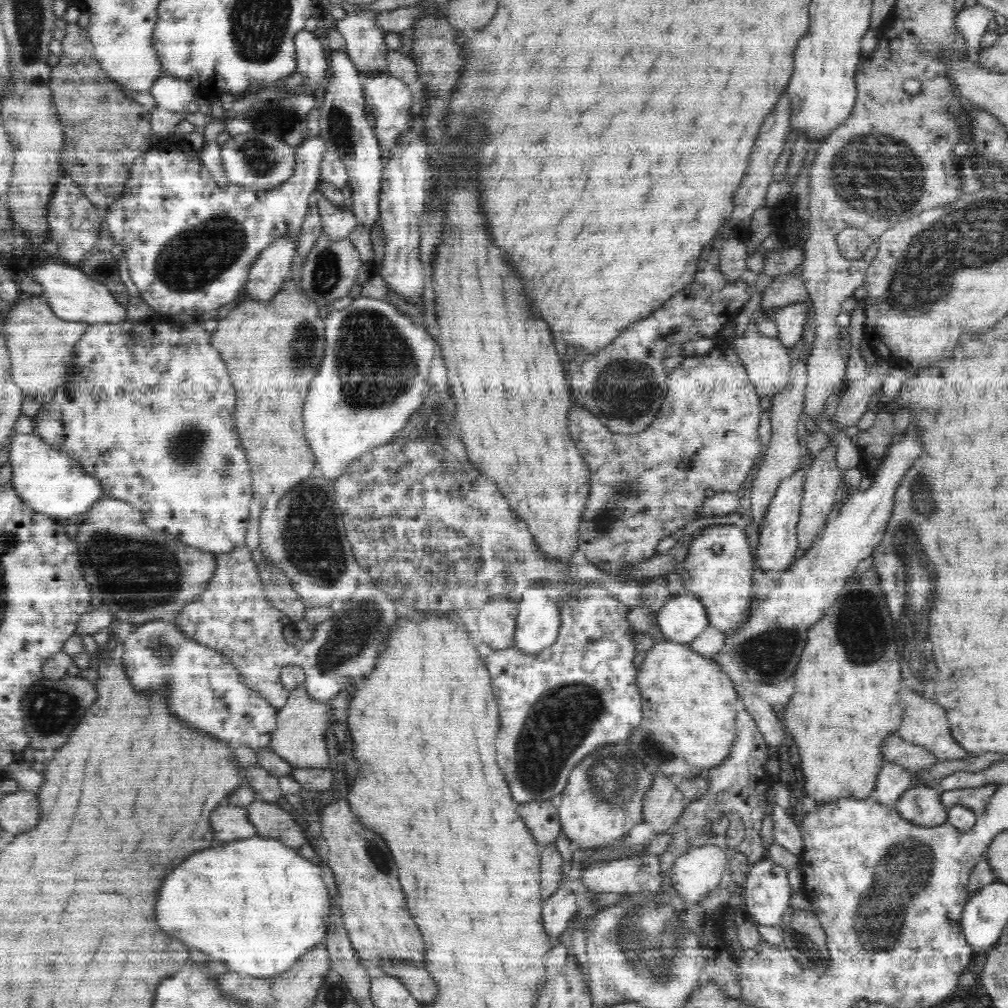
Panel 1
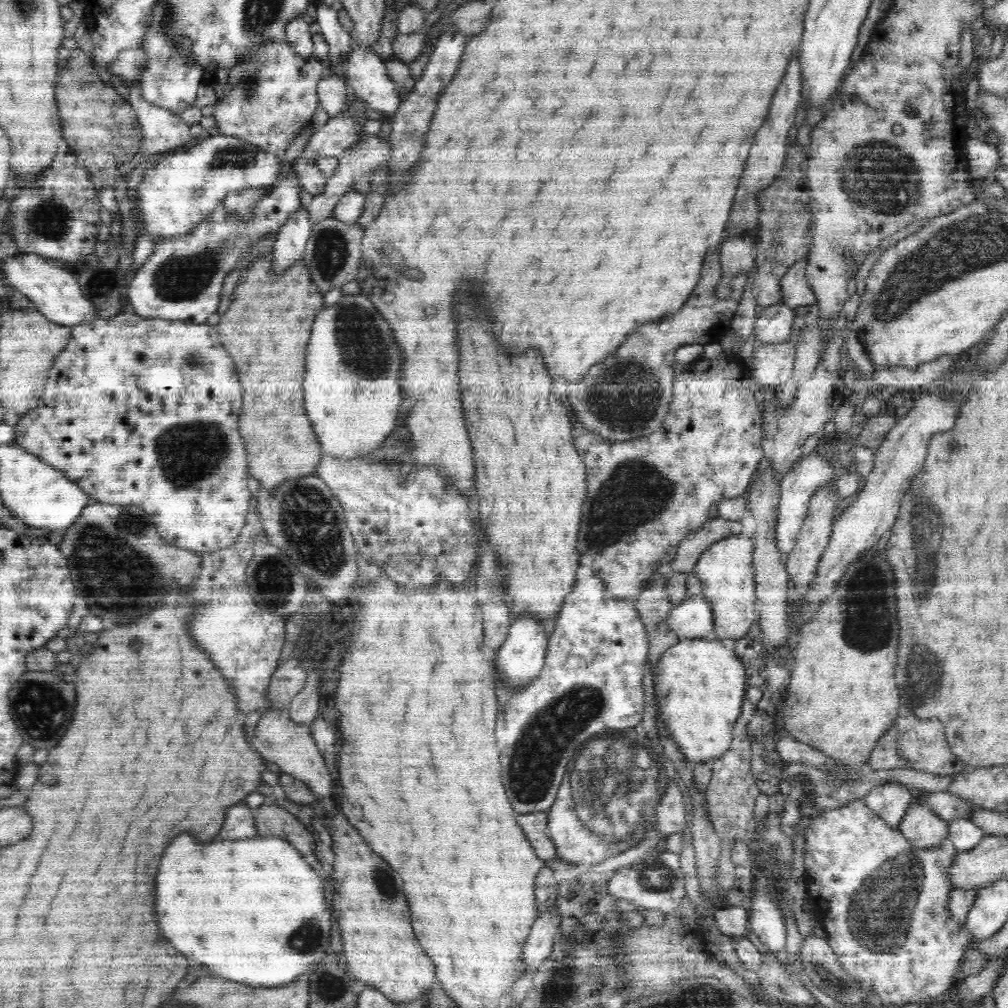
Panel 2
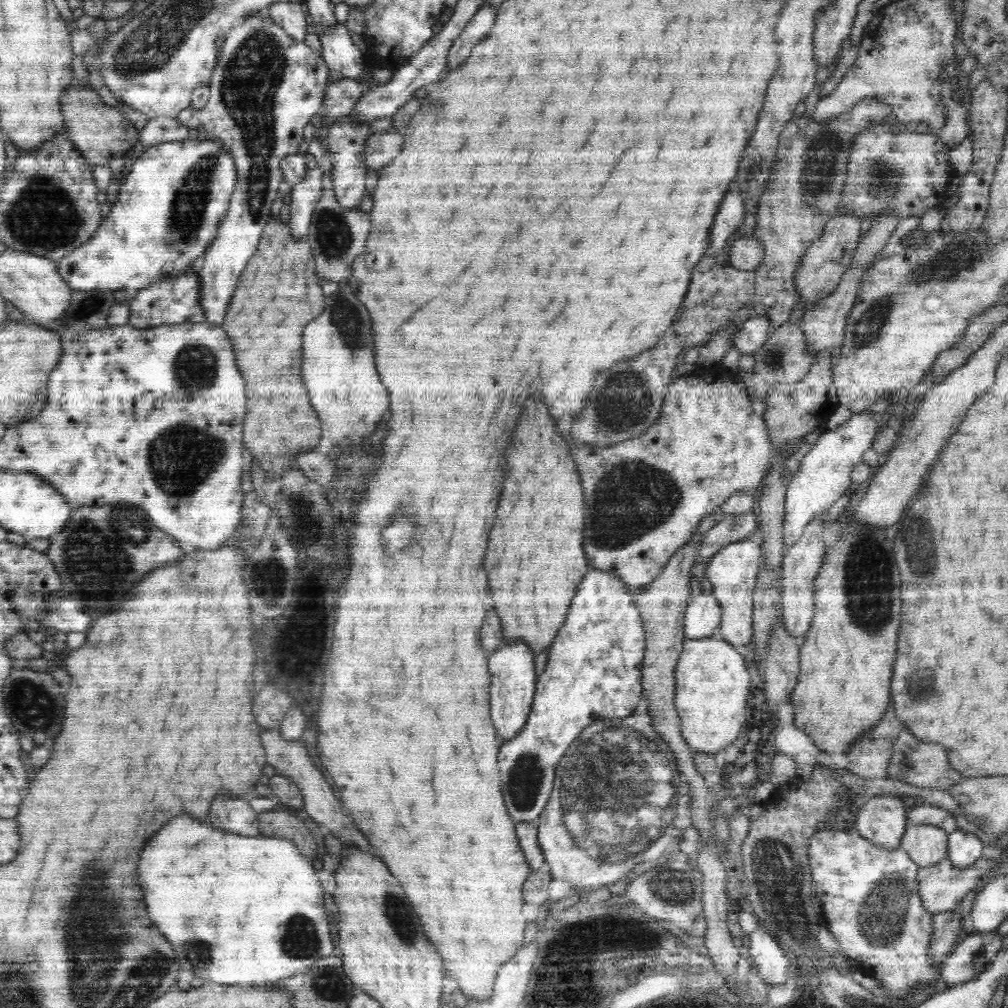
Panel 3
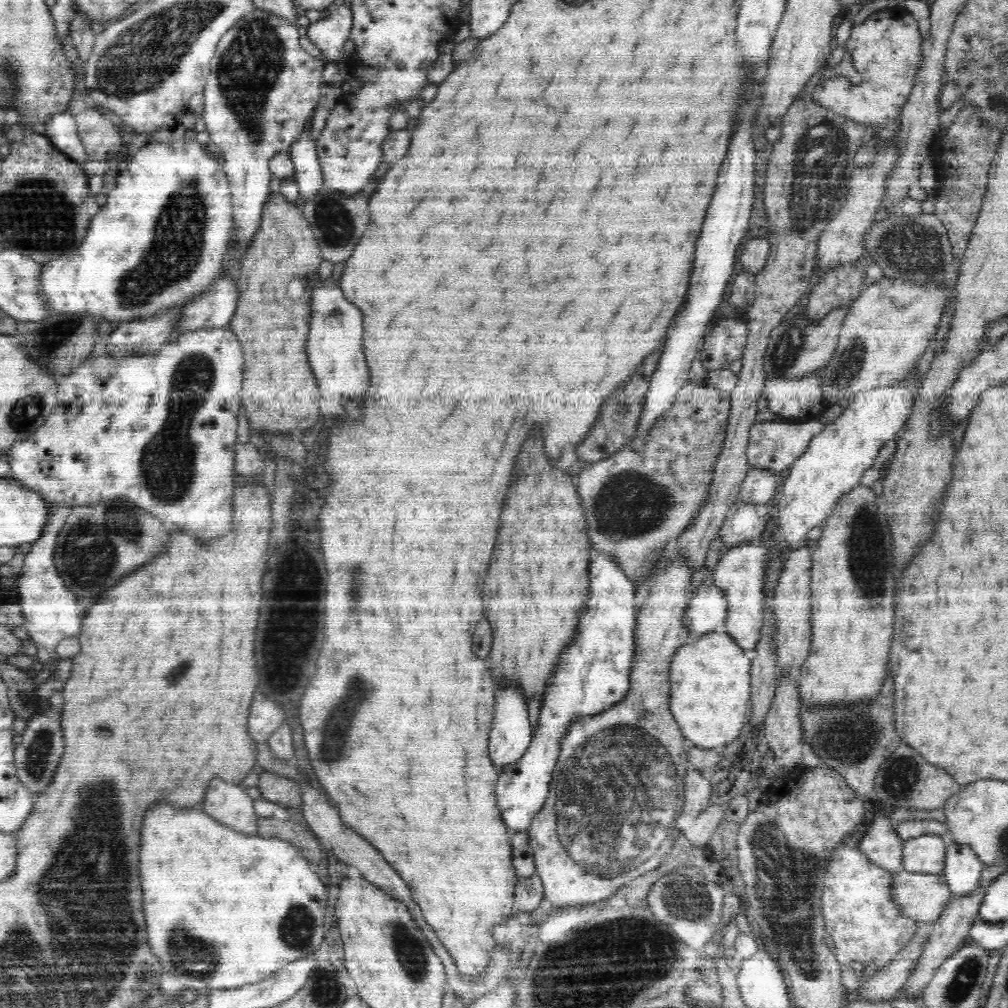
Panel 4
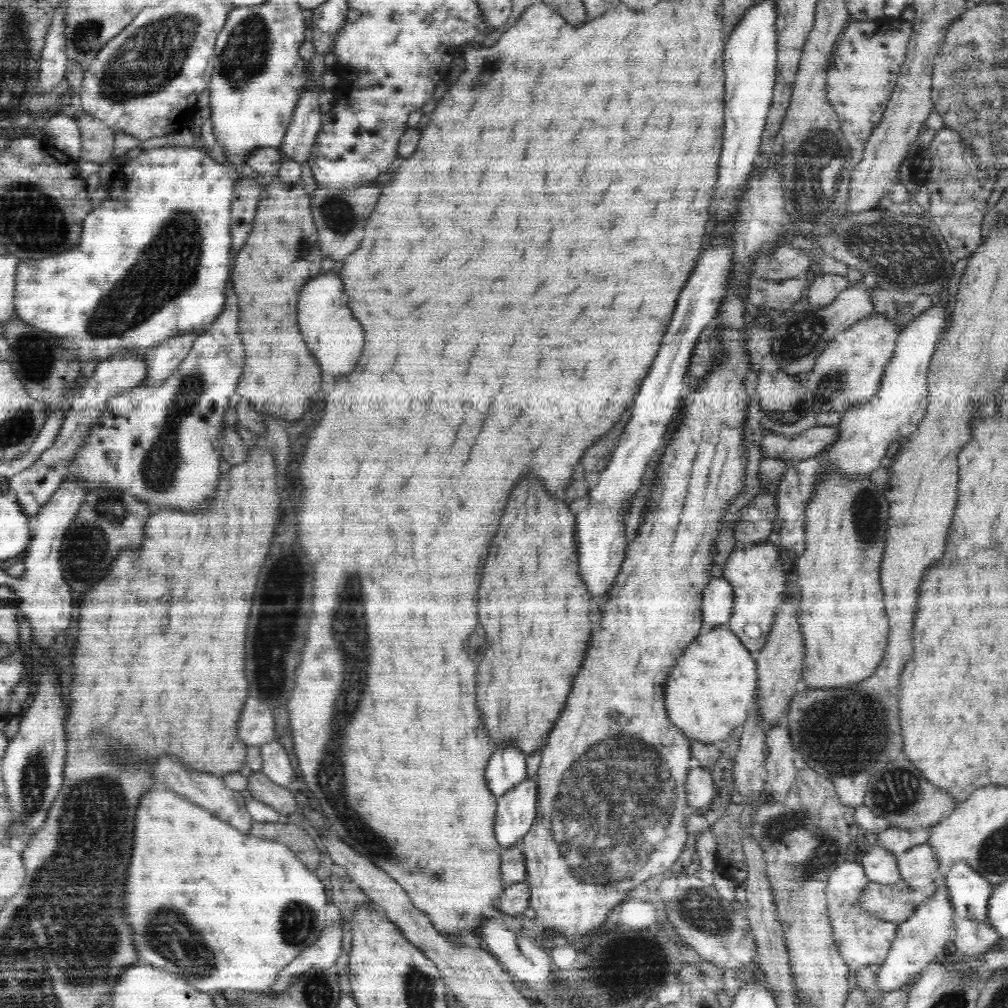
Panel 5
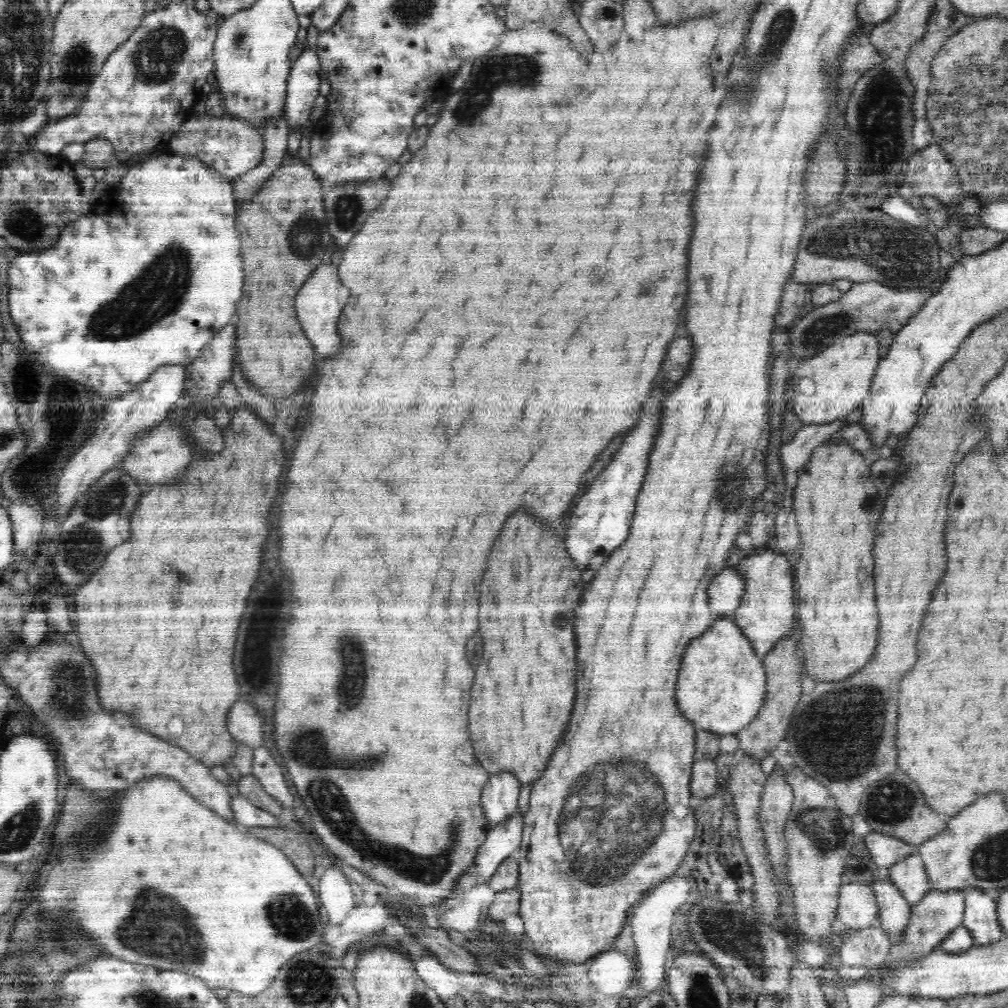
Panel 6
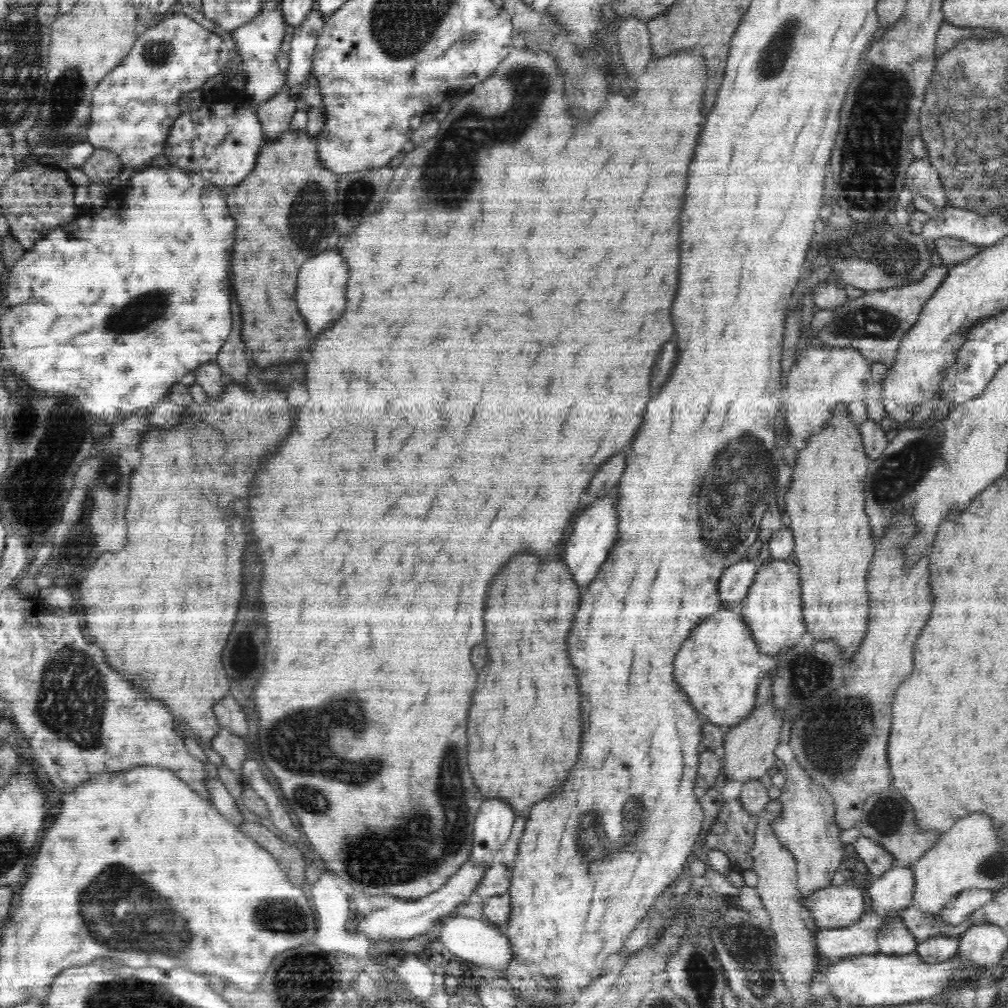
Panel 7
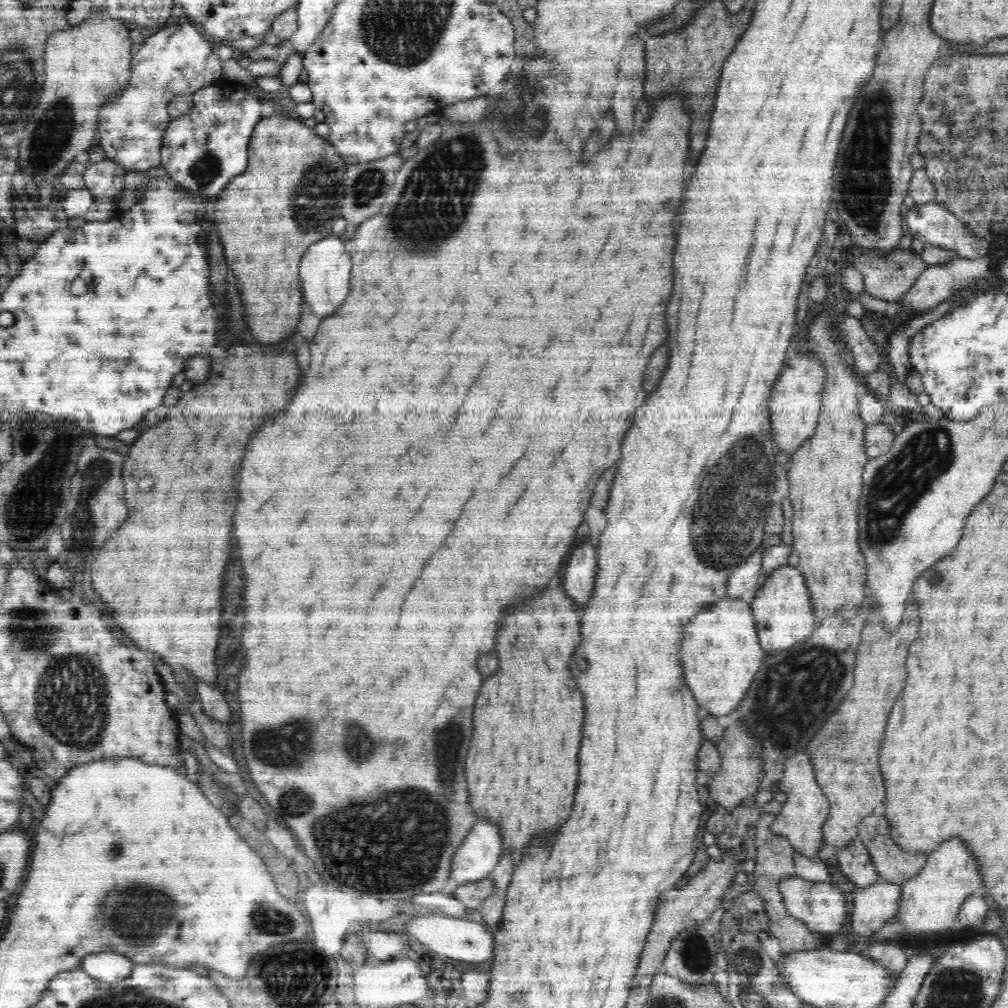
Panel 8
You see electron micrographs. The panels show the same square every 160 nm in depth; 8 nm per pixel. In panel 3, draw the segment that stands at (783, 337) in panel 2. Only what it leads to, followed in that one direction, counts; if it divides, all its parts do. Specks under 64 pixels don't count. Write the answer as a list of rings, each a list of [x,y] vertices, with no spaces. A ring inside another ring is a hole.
[[[750,316],[733,338],[733,347],[742,355],[754,354],[766,342],[774,328],[765,316]]]

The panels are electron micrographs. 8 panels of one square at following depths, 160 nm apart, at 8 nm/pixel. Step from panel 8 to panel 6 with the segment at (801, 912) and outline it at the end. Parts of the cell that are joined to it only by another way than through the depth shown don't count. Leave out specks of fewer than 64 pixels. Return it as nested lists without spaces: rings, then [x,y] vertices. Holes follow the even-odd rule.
[[[860,882],[843,884],[840,887],[836,918],[832,921],[834,931],[846,928],[858,930],[877,924],[878,905],[871,885]]]

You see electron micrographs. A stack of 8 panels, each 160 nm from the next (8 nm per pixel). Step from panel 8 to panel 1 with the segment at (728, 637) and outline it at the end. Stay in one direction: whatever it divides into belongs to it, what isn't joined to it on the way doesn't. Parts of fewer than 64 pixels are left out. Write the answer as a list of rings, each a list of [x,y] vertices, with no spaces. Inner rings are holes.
[[[671,641],[656,643],[638,672],[638,687],[642,697],[643,718],[641,724],[630,734],[630,748],[638,760],[652,772],[664,772],[664,776],[680,774],[689,779],[696,777],[704,768],[714,768],[728,758],[736,738],[736,700],[738,694],[722,670],[724,664],[696,653],[684,644]]]

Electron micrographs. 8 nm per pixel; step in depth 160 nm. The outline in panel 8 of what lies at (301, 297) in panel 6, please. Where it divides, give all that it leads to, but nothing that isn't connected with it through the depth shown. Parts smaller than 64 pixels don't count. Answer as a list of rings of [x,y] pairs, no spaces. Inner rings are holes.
[[[328,236],[308,246],[300,262],[300,280],[302,280],[304,298],[316,316],[326,318],[340,306],[340,302],[344,302],[344,298],[348,296],[348,284],[350,284],[350,256],[344,250],[344,244],[338,236]]]

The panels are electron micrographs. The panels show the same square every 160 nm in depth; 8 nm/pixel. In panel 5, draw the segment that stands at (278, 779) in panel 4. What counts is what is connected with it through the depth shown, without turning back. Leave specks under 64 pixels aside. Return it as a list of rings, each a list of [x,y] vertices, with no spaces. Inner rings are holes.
[[[261,770],[253,771],[248,777],[247,790],[250,790],[254,799],[275,808],[282,814],[292,814],[296,810],[296,805],[301,803],[299,800],[294,800],[294,792],[274,784]]]

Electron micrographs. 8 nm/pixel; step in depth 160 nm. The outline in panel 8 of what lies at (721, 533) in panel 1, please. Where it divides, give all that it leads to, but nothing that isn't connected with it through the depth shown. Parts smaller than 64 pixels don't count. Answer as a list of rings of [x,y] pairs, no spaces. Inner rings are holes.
[[[788,564],[779,566],[768,575],[764,585],[756,591],[756,596],[750,604],[757,635],[766,652],[790,649],[790,646],[807,640],[815,631],[818,623],[814,606],[799,567]]]

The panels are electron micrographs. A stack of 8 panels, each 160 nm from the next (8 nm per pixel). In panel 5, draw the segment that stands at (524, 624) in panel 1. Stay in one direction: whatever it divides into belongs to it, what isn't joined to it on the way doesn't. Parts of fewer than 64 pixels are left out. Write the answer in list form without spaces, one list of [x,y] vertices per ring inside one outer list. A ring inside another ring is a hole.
[[[519,745],[508,748],[502,746],[494,752],[494,756],[490,756],[485,778],[488,790],[495,795],[496,800],[500,800],[506,790],[512,790],[527,776],[526,757]]]

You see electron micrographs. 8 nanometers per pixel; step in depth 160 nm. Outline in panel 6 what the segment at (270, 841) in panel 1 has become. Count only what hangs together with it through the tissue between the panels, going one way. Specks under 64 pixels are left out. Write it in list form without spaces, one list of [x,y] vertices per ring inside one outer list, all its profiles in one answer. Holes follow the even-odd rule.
[[[167,776],[144,778],[144,782],[138,782],[136,786],[132,786],[124,794],[120,794],[114,800],[114,806],[116,806],[114,808],[114,824],[100,844],[80,846],[76,845],[74,841],[64,843],[52,868],[50,870],[44,868],[46,880],[44,880],[44,884],[41,884],[41,889],[37,894],[37,907],[40,908],[41,914],[44,914],[44,918],[54,916],[52,920],[65,920],[67,924],[74,920],[72,926],[78,924],[79,928],[88,928],[94,932],[98,930],[98,936],[88,936],[88,938],[104,954],[118,956],[118,958],[122,958],[126,962],[134,962],[134,964],[156,966],[156,968],[164,970],[182,970],[186,974],[201,978],[208,984],[208,988],[227,988],[231,991],[241,992],[246,996],[254,996],[266,990],[278,974],[279,968],[295,954],[302,952],[302,950],[316,949],[320,945],[320,940],[322,940],[322,920],[320,920],[320,916],[323,914],[322,908],[318,906],[314,890],[308,886],[308,882],[304,880],[304,876],[300,874],[292,862],[284,856],[282,850],[274,848],[265,840],[254,838],[234,822],[220,817],[212,809],[202,805],[200,801],[188,794],[188,791],[184,790],[178,781]]]

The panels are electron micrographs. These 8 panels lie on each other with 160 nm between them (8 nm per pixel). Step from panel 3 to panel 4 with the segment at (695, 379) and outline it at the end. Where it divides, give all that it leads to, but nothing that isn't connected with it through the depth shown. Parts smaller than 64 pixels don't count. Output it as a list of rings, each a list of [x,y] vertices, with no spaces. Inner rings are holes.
[[[684,383],[668,412],[658,418],[652,430],[633,438],[610,458],[588,463],[578,473],[578,494],[586,512],[592,551],[600,556],[612,557],[631,582],[642,582],[638,578],[650,570],[650,562],[664,552],[666,544],[670,544],[668,540],[679,536],[697,515],[698,508],[702,509],[706,504],[706,490],[710,490],[714,464],[718,452],[721,452],[726,420],[730,416],[730,400],[724,398],[726,392],[709,385]],[[816,418],[806,422],[786,422],[784,420],[769,420],[753,423],[749,427],[748,465],[771,470],[775,473],[785,472],[801,454],[806,452],[810,441],[825,429],[825,424]]]

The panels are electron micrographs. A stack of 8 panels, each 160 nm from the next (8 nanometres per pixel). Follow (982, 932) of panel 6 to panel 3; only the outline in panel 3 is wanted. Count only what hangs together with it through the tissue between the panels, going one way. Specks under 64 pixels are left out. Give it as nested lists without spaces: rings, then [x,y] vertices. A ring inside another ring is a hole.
[[[959,829],[949,832],[947,858],[958,870],[973,866],[985,856],[985,851],[982,841],[974,833],[962,832]]]

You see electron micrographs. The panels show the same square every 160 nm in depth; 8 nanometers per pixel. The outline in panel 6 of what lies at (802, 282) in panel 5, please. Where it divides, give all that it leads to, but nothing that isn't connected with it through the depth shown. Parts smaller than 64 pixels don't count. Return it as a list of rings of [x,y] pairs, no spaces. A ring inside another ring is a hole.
[[[790,280],[784,286],[780,312],[776,315],[776,325],[788,329],[800,318],[800,310],[806,302],[808,286],[806,283]]]

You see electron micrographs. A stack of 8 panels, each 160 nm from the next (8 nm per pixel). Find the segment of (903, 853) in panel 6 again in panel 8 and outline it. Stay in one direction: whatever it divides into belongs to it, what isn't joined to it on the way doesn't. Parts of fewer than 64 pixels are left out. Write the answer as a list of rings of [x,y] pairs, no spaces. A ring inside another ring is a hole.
[[[859,839],[849,846],[839,848],[834,855],[840,872],[858,889],[879,882],[879,876],[870,859],[868,849]]]

